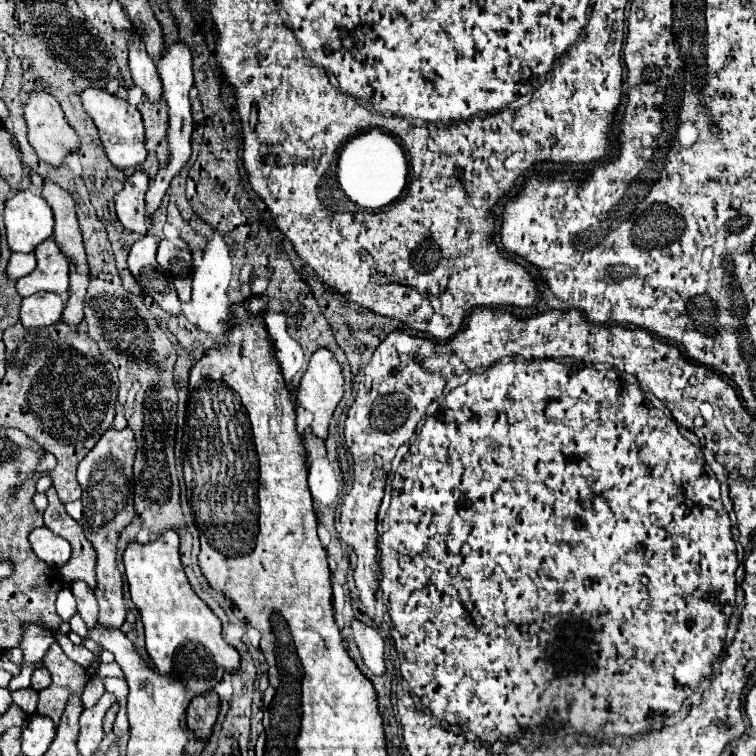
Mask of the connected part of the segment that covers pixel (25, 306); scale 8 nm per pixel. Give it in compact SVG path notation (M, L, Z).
M37 292L29 298L23 298L19 318L25 324L25 328L43 328L61 320L61 312L61 296L51 292Z

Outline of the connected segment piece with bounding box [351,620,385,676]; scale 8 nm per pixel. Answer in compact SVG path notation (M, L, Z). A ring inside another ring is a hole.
M355 620L351 628L353 628L353 636L361 650L365 666L373 674L379 674L379 676L385 674L385 642L383 642L383 638L377 634L377 630L365 626L359 620Z

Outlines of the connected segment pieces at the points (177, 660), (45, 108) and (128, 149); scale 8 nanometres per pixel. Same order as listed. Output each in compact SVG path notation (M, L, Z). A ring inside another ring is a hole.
M173 530L149 544L131 542L123 562L131 600L141 612L145 650L159 674L181 682L187 692L197 696L211 692L225 674L239 668L239 652L223 640L221 620L191 590L179 560L179 536Z
M31 92L29 100L23 106L23 110L25 110L27 126L29 126L29 144L35 148L37 156L43 162L49 162L51 166L57 168L57 166L63 164L65 156L69 156L69 154L79 150L81 142L79 142L75 130L69 126L59 102L53 100L51 94L47 94L47 92Z
M101 88L83 90L81 100L83 100L83 108L89 112L89 116L93 118L93 122L99 130L107 158L113 162L113 166L125 170L125 168L137 168L139 164L143 164L143 160L147 158L147 150L145 150L143 120L141 120L139 110L135 106L131 106L127 100L121 100Z

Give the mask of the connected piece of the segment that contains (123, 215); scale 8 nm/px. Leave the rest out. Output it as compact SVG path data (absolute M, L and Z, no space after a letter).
M143 170L133 172L125 184L123 190L115 194L115 210L119 222L137 234L147 234L145 224L145 192L149 188L149 176Z

